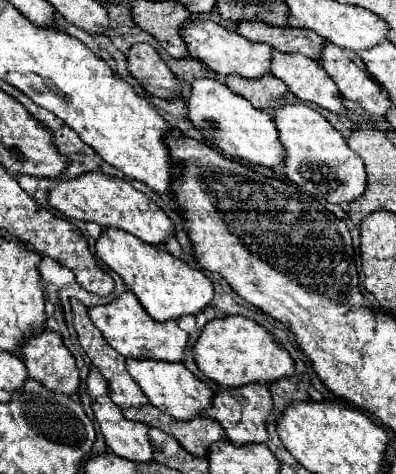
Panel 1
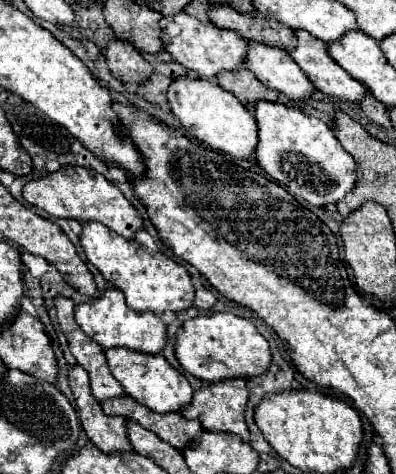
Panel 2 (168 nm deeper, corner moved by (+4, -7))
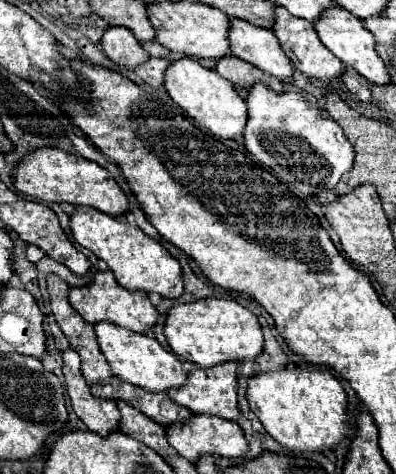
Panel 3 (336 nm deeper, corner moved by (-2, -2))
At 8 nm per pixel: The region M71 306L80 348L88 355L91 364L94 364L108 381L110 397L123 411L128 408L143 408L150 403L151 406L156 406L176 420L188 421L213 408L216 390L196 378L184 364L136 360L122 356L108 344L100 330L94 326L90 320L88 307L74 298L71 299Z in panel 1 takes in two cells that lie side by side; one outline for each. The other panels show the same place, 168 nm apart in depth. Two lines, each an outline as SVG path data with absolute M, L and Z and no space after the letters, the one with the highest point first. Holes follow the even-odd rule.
M74 298L71 299L73 323L75 325L75 330L78 335L78 340L80 348L84 351L88 358L91 360L91 364L95 366L96 369L100 371L100 374L104 376L104 379L108 381L110 397L115 404L118 405L123 411L128 410L128 408L143 408L147 406L149 400L146 395L144 395L143 390L140 386L136 384L128 369L126 369L126 357L122 356L117 350L114 350L108 341L102 336L100 330L94 326L92 320L89 316L89 308L81 304L79 300Z
M126 359L126 369L143 390L151 406L156 406L176 420L188 421L213 408L216 390L208 387L182 363L165 363L159 360Z

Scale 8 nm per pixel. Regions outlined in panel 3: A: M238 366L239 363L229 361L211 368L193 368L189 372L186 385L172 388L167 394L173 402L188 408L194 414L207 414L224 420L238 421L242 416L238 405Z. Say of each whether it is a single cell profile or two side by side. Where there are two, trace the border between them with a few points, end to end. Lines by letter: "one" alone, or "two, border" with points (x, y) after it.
A: one

